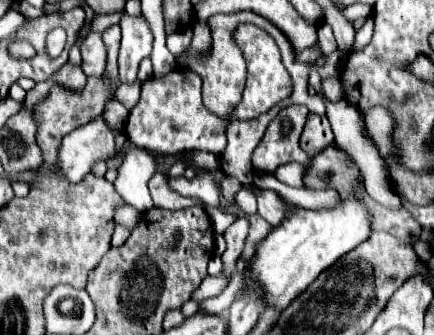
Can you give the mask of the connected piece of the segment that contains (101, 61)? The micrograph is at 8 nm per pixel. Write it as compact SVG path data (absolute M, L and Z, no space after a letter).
M89 32L85 42L81 44L81 70L89 76L103 76L105 74L105 64L107 64L107 52L105 44L101 40L101 32Z

